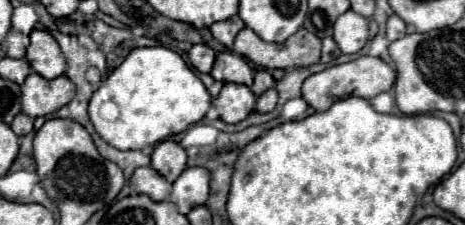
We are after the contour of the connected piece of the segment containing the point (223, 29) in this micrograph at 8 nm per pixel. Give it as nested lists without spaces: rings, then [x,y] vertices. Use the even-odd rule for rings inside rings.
[[[233,16],[233,18],[229,18],[229,20],[215,22],[215,24],[211,26],[211,34],[213,34],[215,40],[219,40],[219,42],[225,44],[227,48],[231,48],[233,42],[235,42],[235,36],[237,36],[243,28],[245,28],[245,24],[241,22],[241,18],[239,18],[239,16]]]

